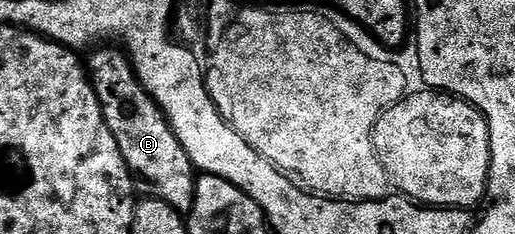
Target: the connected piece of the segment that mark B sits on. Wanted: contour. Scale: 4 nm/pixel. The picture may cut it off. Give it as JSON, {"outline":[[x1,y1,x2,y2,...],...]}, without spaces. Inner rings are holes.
{"outline":[[108,48,93,49,88,62,86,58,88,81,98,96,102,116,110,132,114,132,114,140,118,140,118,148,126,160,128,171,133,179,139,180,139,189,141,186,147,197,162,200,181,216,187,215,194,204,198,171,186,148,182,148,178,136,174,136,162,108,146,92,127,53,120,48,104,49]]}

